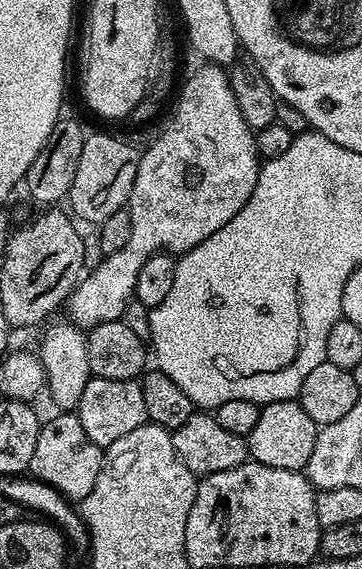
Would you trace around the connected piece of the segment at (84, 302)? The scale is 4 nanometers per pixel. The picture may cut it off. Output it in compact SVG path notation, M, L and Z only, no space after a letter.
M209 63L200 67L204 68L198 69L185 82L176 100L176 109L172 112L173 120L165 126L164 133L140 153L138 174L126 205L130 216L130 238L125 248L105 255L100 265L79 281L66 301L67 319L85 330L95 324L123 317L128 305L133 303L138 272L142 270L146 258L159 252L183 254L194 246L204 244L206 238L222 230L222 226L226 226L226 222L230 222L230 218L246 206L250 194L254 194L262 157L256 151L253 129L246 126L246 118L242 118L242 110L238 110L238 98L234 98L227 71Z

